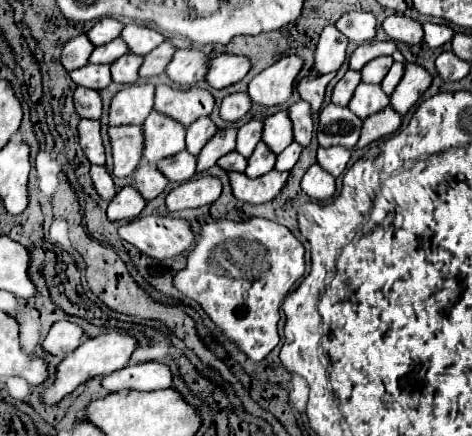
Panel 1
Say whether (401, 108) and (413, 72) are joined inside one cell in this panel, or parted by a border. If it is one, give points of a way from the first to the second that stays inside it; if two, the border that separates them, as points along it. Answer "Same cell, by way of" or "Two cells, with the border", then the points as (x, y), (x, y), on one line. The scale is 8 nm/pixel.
Same cell, by way of (408, 89)

